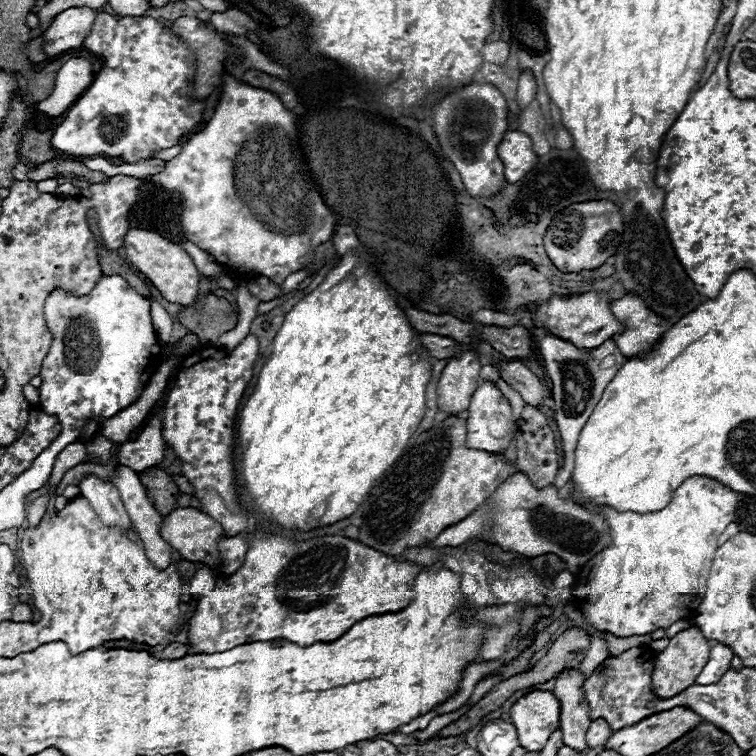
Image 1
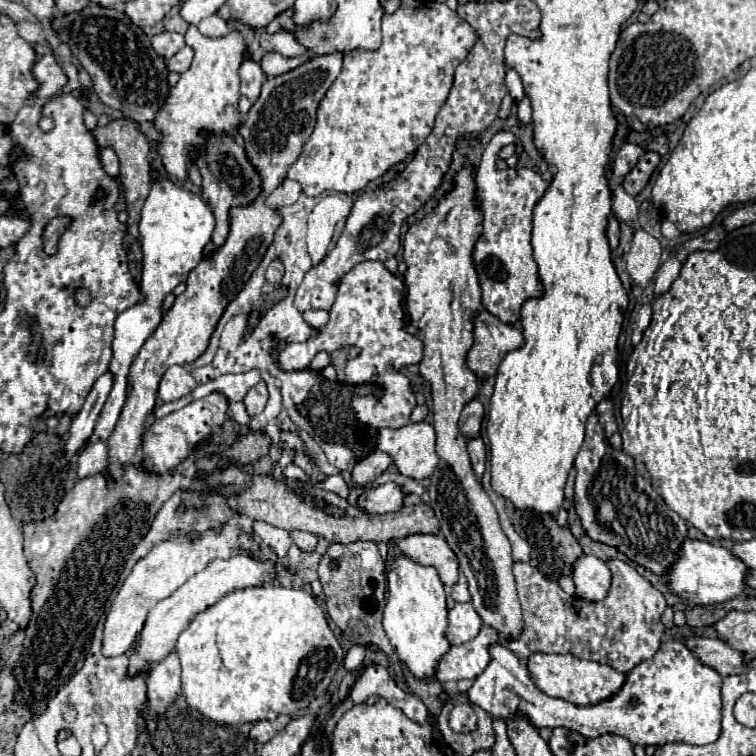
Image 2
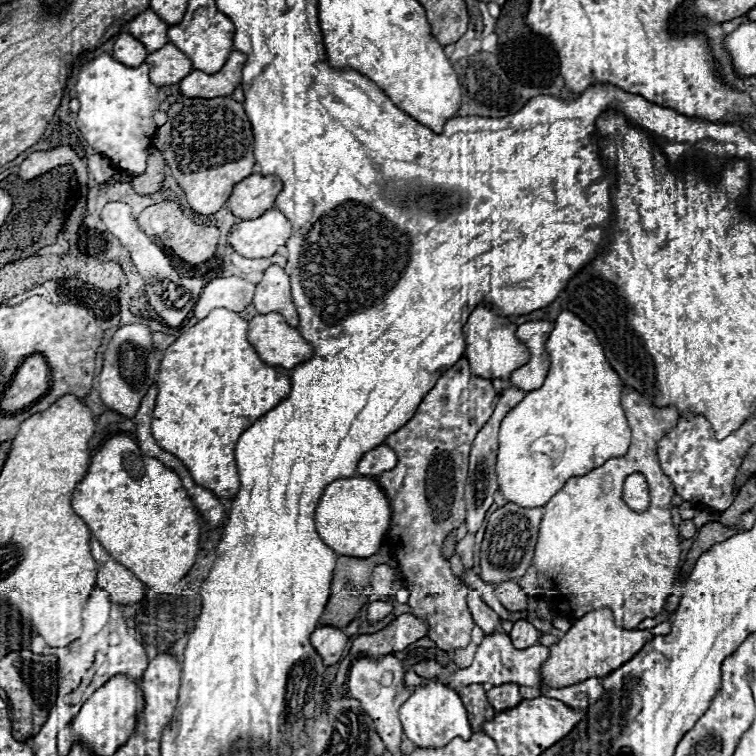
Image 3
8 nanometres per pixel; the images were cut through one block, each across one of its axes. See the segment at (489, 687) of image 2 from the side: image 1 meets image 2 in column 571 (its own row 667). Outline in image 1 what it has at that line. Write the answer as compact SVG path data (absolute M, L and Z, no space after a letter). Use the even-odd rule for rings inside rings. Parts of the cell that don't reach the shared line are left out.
M714 644L710 648L708 662L704 664L702 672L696 678L696 684L716 684L716 680L720 680L720 676L724 676L724 672L730 670L732 656L734 656L734 652L730 646Z

